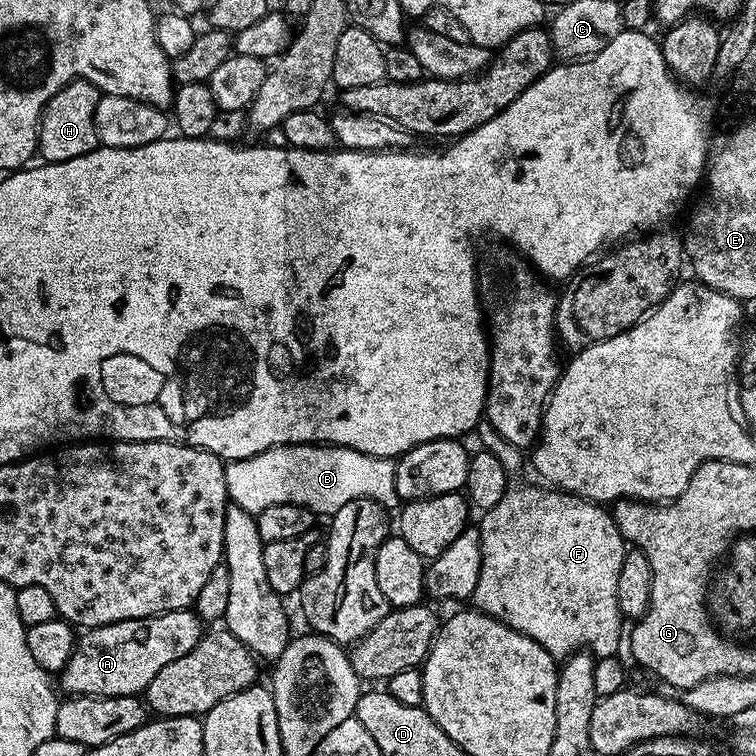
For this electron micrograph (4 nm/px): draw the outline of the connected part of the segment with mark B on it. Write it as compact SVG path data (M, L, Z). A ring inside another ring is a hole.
M280 444L276 448L266 450L262 454L254 454L245 460L225 463L224 473L229 501L253 514L259 514L270 506L297 504L309 508L317 517L330 518L335 512L342 510L346 502L354 502L354 498L370 498L385 510L399 509L402 504L396 489L395 459L372 456L368 452L359 452L353 448L339 448L336 444Z

